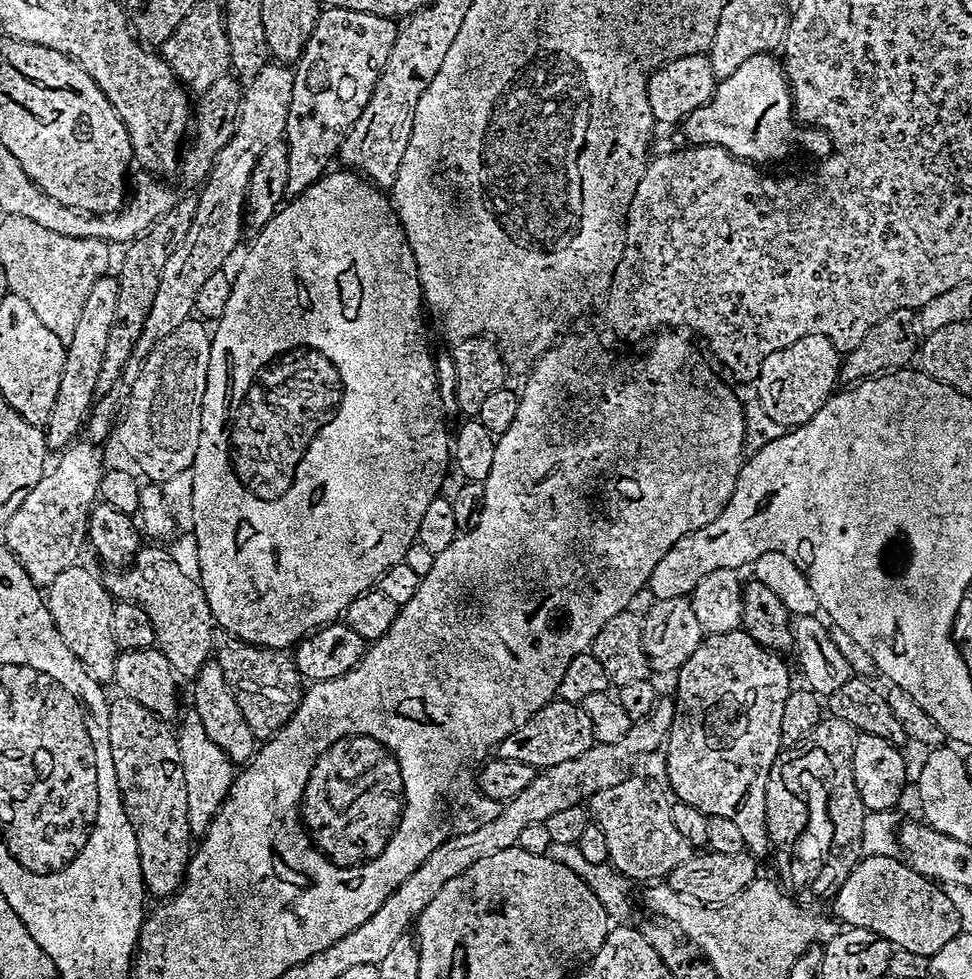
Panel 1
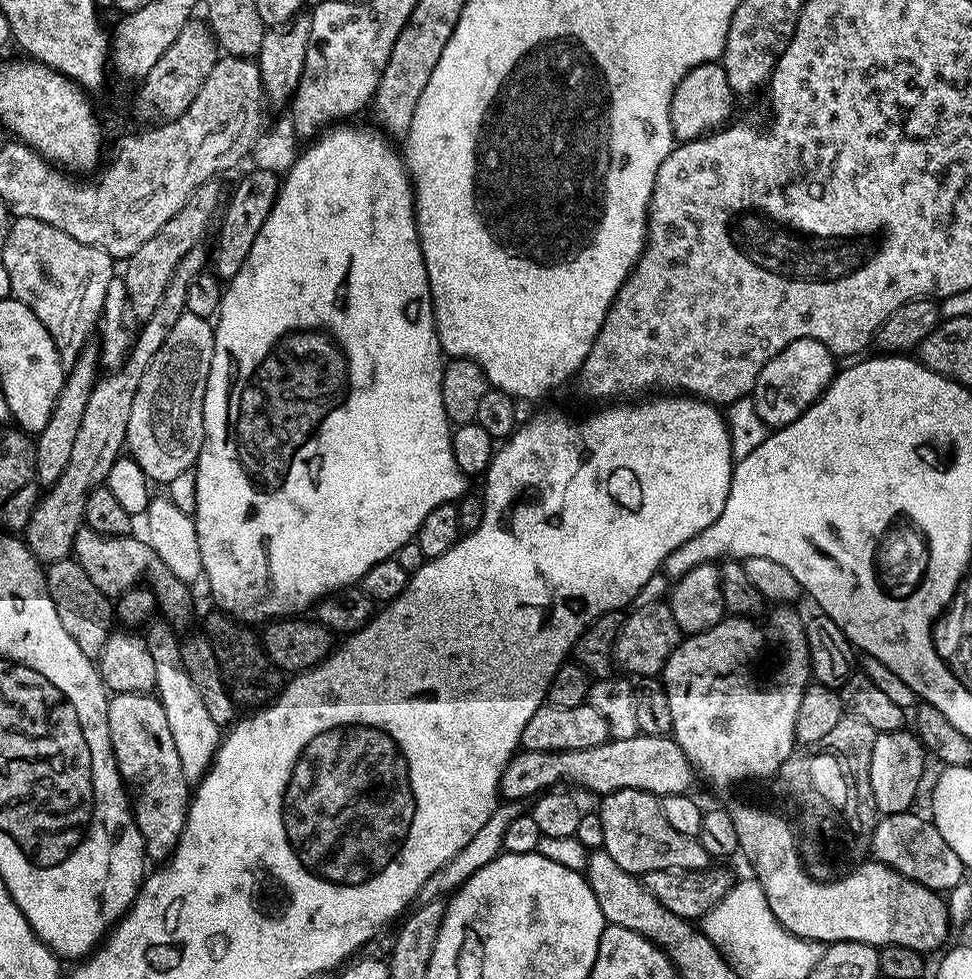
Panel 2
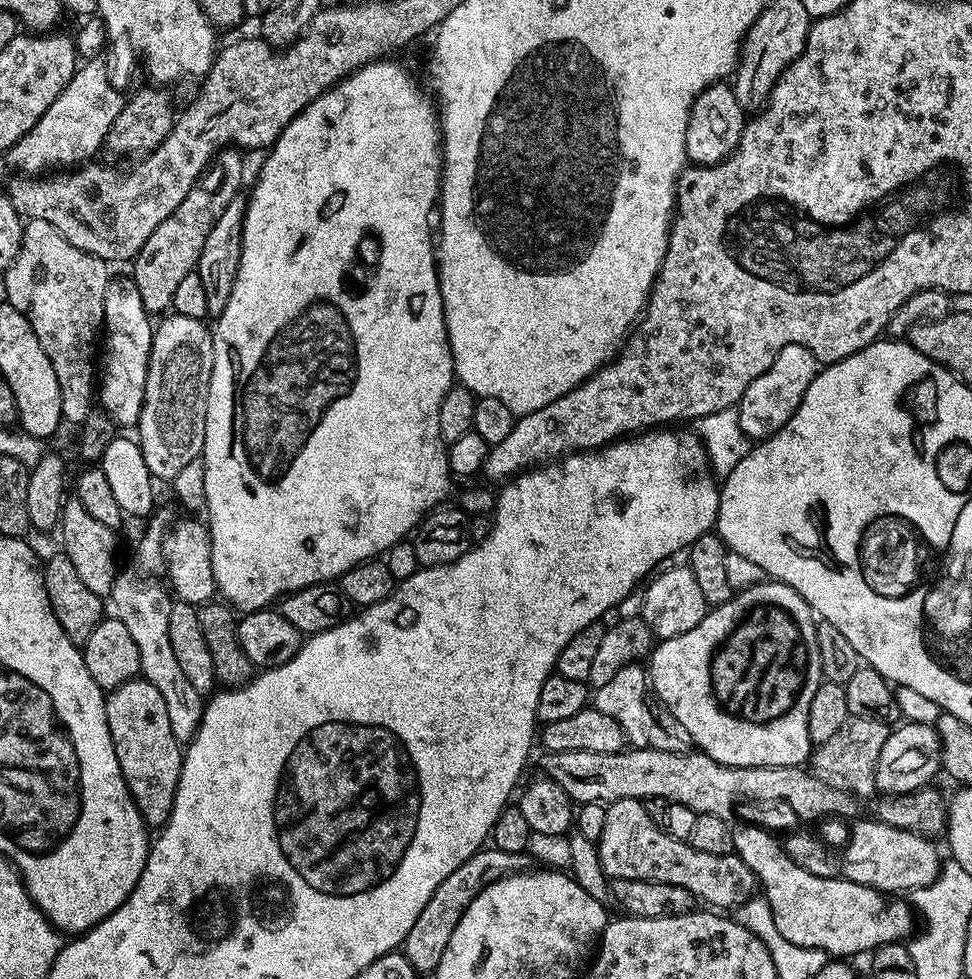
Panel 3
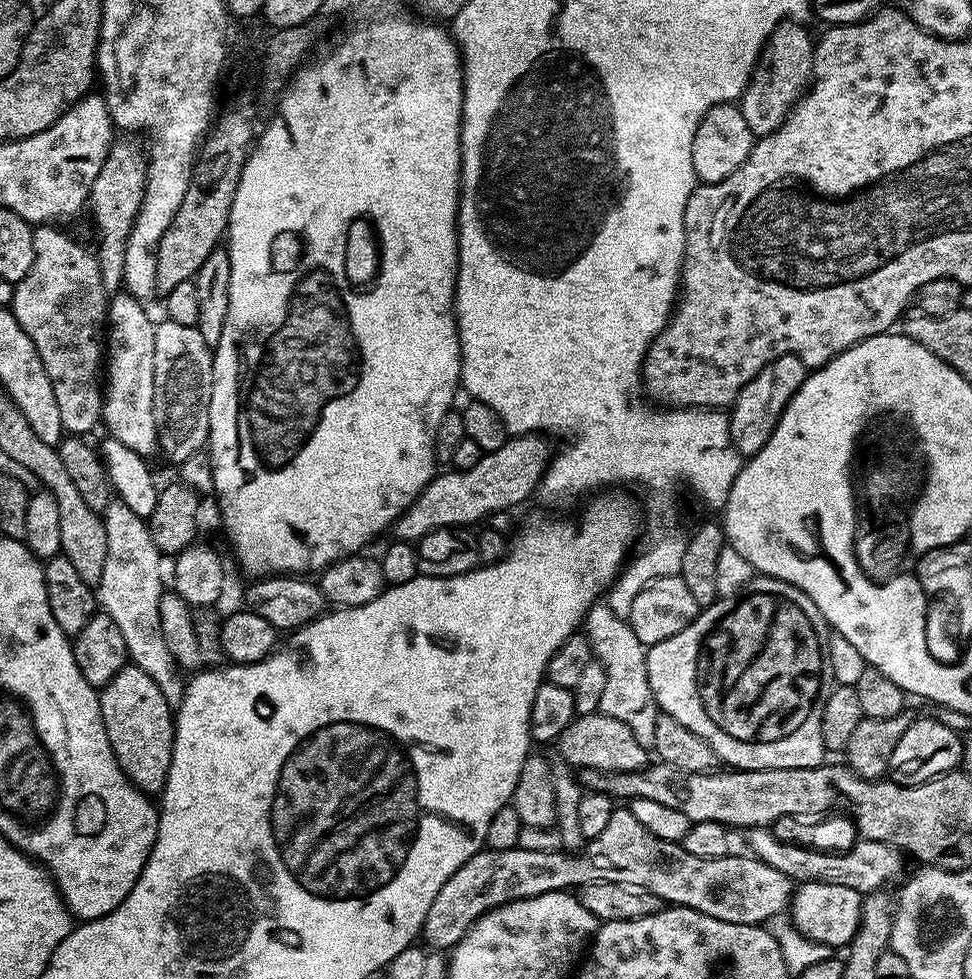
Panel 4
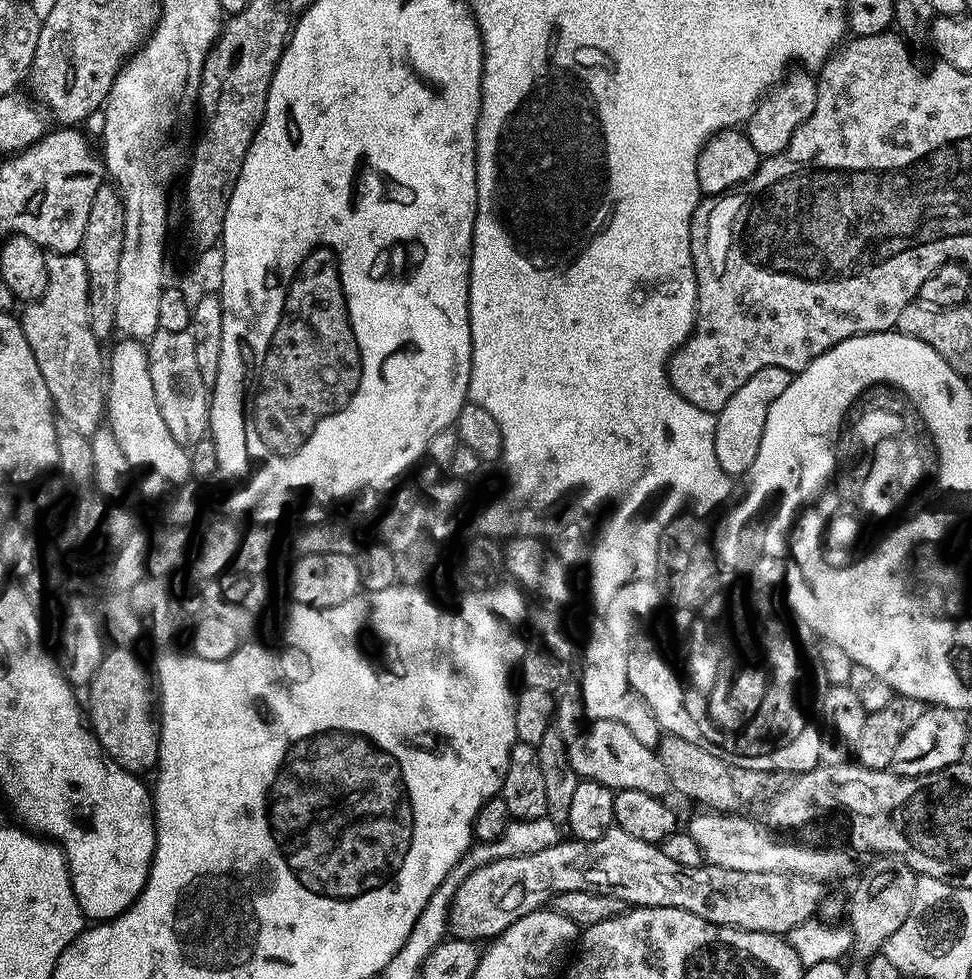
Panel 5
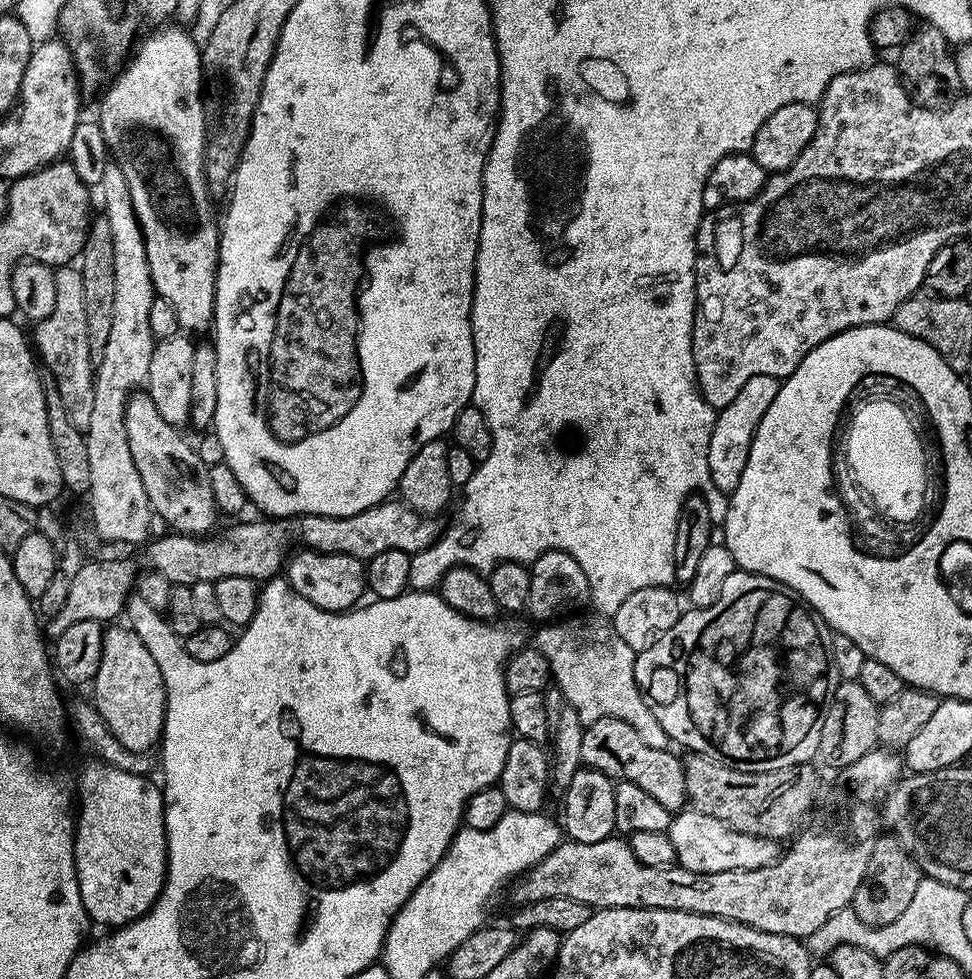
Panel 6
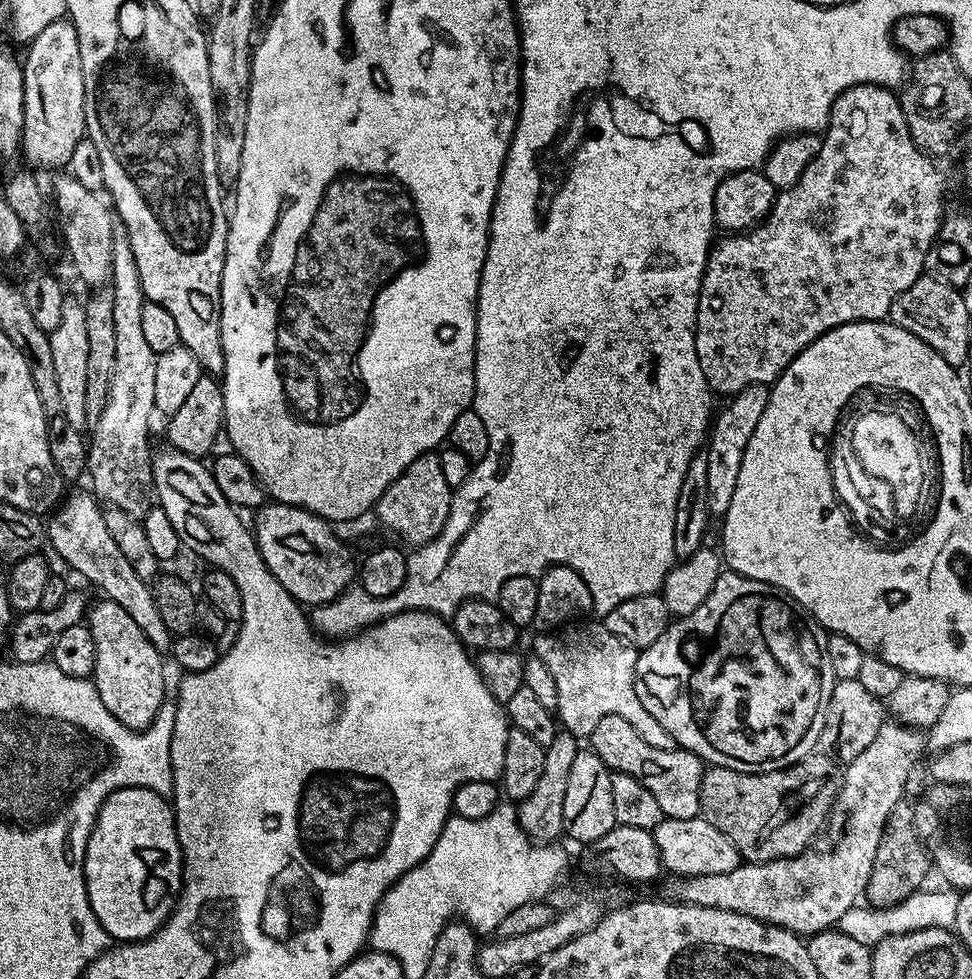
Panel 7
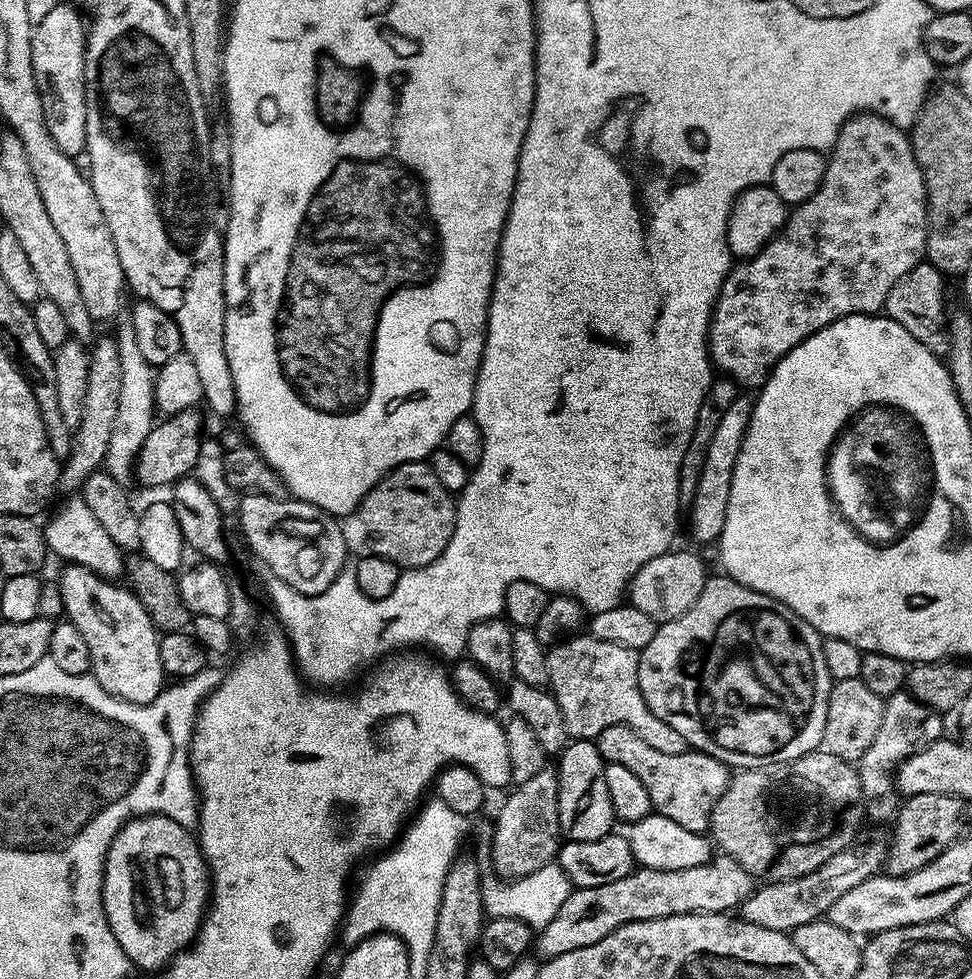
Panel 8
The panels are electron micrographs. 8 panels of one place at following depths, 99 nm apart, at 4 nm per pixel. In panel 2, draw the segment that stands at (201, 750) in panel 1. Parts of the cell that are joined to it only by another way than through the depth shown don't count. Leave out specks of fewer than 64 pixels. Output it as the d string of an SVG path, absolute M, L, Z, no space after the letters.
M168 622L156 623L149 623L146 628L150 658L154 658L154 692L162 710L166 710L166 723L169 724L170 734L174 737L178 762L182 762L182 774L190 782L198 782L208 773L208 767L216 756L222 739L222 728L214 722L214 718L210 718L202 697L198 695L198 686L194 686L190 674L186 674L186 670L180 665L180 640L175 632L177 629Z

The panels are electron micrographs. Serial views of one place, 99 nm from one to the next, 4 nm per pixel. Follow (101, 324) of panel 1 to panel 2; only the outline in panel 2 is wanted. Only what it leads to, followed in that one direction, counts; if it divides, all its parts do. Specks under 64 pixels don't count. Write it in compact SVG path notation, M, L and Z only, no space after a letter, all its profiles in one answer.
M89 342L78 354L72 368L67 369L64 377L64 388L58 394L58 402L54 402L54 410L50 410L50 422L35 437L36 445L36 479L41 485L51 486L62 478L62 470L66 470L70 462L70 453L74 447L74 437L82 427L82 418L86 411L86 402L90 402L90 394L101 375L100 350L95 343Z

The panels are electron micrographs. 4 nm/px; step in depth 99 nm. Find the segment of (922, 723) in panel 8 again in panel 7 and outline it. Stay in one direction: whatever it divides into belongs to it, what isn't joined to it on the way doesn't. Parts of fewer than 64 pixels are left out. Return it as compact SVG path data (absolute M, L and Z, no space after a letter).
M885 722L874 742L870 742L870 746L866 746L866 750L862 750L862 754L858 754L858 758L843 769L840 795L836 797L828 823L815 843L796 856L787 856L785 860L771 860L765 864L742 862L726 874L669 879L667 899L677 904L693 904L749 916L764 924L795 932L801 938L835 929L842 914L846 914L846 910L853 908L863 897L870 882L870 870L874 870L874 854L878 854L878 842L882 842L886 818L890 818L890 810L905 799L908 779L923 756L926 756L926 736L921 729Z

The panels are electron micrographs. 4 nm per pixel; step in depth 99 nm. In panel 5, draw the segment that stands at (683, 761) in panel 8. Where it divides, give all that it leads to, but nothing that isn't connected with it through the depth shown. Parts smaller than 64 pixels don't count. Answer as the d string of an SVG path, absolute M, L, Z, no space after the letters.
M594 720L585 727L577 740L567 745L570 766L580 780L602 782L613 790L642 790L646 794L664 798L670 792L666 766L662 766L657 749L642 746L622 722Z

